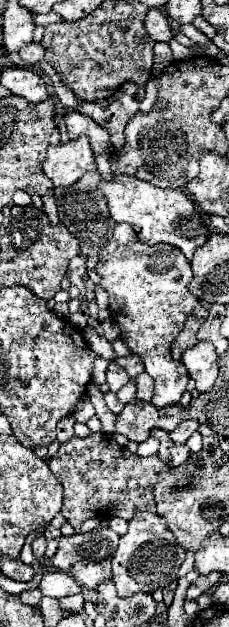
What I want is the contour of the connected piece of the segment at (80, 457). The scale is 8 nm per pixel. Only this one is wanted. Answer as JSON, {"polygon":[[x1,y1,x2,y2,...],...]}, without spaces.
{"polygon":[[92,433,90,437,74,435,70,441,60,443,58,453,48,459,48,467,64,487,62,515,72,527,90,517,132,519,136,513,156,511,152,489,162,471,172,471,158,455,138,457,136,453,126,451,126,447,120,447,106,433]]}

